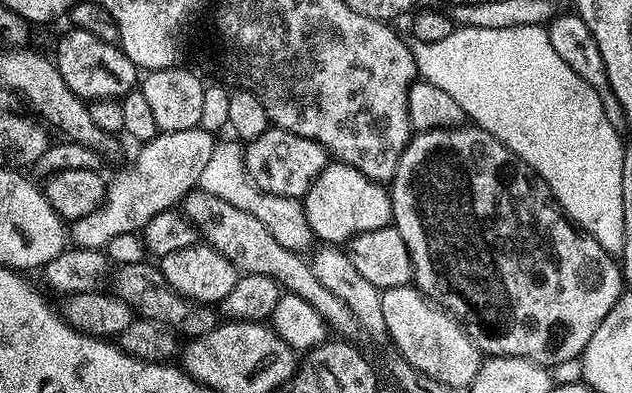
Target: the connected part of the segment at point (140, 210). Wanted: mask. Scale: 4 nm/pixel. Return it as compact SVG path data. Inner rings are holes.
M201 128L171 134L159 132L152 141L145 143L139 149L142 151L135 156L134 167L131 170L122 170L114 179L112 177L109 179L106 199L100 204L100 208L96 208L88 216L80 216L69 223L69 241L75 247L102 250L108 246L113 237L124 233L138 234L148 224L148 220L156 216L156 212L175 209L181 203L182 197L197 187L200 175L208 165L208 160L212 160L215 145L215 135Z

